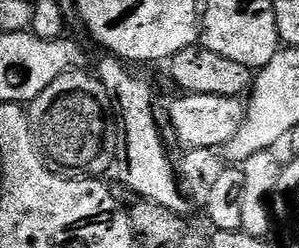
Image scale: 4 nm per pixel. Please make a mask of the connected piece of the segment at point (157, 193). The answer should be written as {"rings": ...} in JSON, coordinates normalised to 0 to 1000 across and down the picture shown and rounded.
{"rings":[[[381,222],[348,226],[324,274],[324,306],[375,411],[391,415],[391,472],[405,520],[425,532],[425,746],[455,782],[455,798],[508,810],[538,835],[572,843],[612,867],[632,843],[632,815],[605,774],[592,726],[592,681],[572,669],[572,633],[559,621],[559,585],[545,573],[545,536],[532,524],[532,488],[518,476],[518,375],[492,327],[448,310],[428,266]]]}

